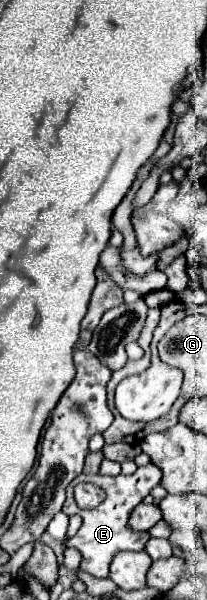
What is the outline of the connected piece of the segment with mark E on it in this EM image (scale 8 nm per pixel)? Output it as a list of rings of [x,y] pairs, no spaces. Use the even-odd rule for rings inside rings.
[[[148,464],[144,468],[138,468],[134,474],[130,476],[102,476],[102,474],[80,474],[76,476],[70,486],[68,486],[68,498],[64,502],[64,508],[62,512],[64,514],[78,514],[82,516],[82,526],[80,526],[80,532],[76,536],[72,536],[66,546],[72,546],[72,548],[78,548],[82,552],[82,564],[80,564],[80,570],[82,572],[88,572],[96,578],[108,578],[108,566],[110,566],[110,560],[116,556],[116,552],[120,550],[144,550],[150,534],[148,532],[136,532],[128,526],[128,518],[130,518],[130,512],[150,494],[150,490],[160,484],[162,480],[162,472],[158,466],[154,464]],[[80,482],[90,482],[90,484],[96,484],[100,486],[104,492],[106,492],[106,498],[102,504],[98,504],[96,508],[90,508],[90,510],[84,510],[76,504],[74,500],[74,486],[80,484]]]

